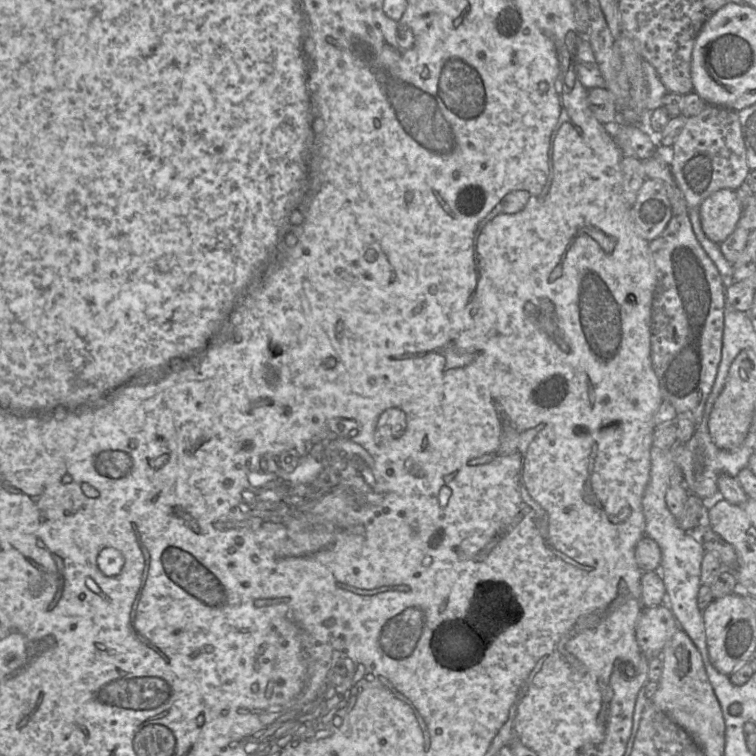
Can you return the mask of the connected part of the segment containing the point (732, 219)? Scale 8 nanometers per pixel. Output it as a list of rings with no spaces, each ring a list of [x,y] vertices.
[[[720,189],[699,206],[702,229],[714,243],[721,244],[736,229],[743,205],[735,190]]]

